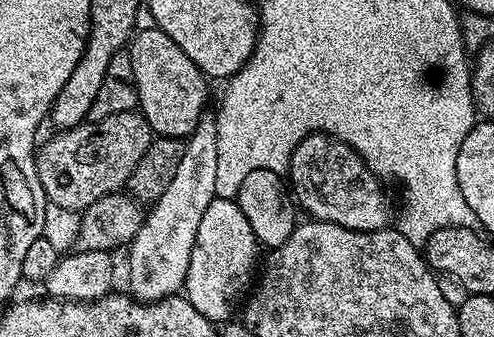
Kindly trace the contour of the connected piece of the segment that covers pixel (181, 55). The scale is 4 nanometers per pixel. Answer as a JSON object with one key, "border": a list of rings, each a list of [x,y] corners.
{"border":[[[157,28],[138,31],[129,43],[129,53],[133,60],[133,80],[139,97],[138,109],[151,126],[152,135],[186,140],[208,109],[208,79],[197,68],[197,64],[193,64],[193,60],[189,60],[189,56],[185,56],[185,52],[181,52],[181,48],[177,48],[177,44],[173,44],[173,40]]]}

